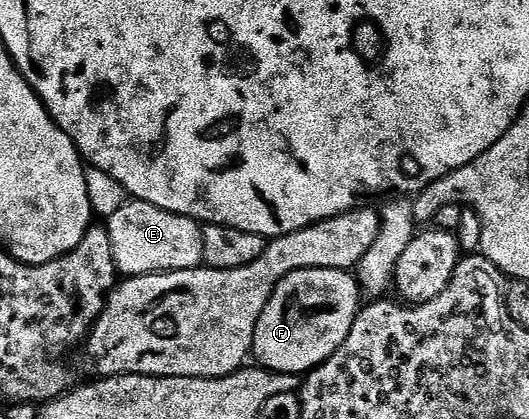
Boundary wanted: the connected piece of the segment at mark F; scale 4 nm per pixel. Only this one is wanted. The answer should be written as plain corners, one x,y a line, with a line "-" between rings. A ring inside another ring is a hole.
311,267
290,273
276,286
266,309
262,309
262,317
258,317
258,325
252,338
255,362
267,370
283,375
303,376
325,363
340,348
342,341
346,341
361,306
360,284
351,270

